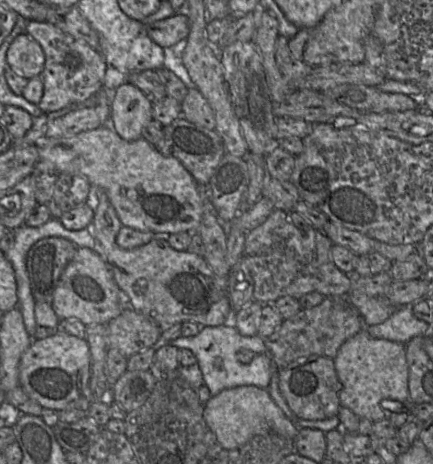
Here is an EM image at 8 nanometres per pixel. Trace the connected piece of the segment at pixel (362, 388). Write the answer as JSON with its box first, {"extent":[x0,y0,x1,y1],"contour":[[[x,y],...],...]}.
{"extent":[334,329,409,423],"contour":[[[362,329],[342,344],[334,358],[334,365],[341,384],[340,405],[350,409],[359,418],[366,418],[373,423],[385,420],[381,401],[387,399],[404,403],[409,396],[404,344],[373,338]]]}

